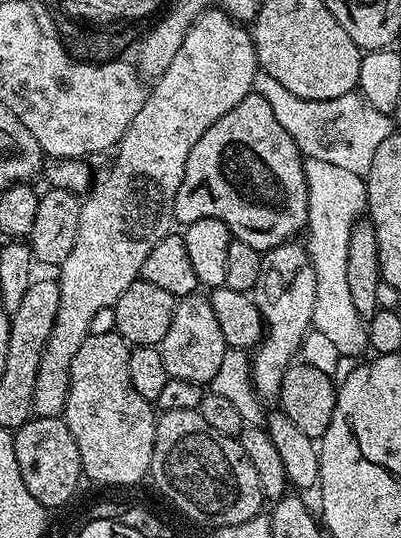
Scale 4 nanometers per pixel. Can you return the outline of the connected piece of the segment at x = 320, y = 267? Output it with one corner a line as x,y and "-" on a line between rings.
304,157
303,167
305,168
305,184
309,196
305,245
311,256
313,272
317,280
317,296
313,300
311,324
314,333
319,333
336,350
336,355
358,359
362,356
361,354
368,353
369,347
367,344
367,323
364,318
357,316
357,308
353,308
353,299
349,293
349,236
353,232
355,223
364,217
367,208
367,183
364,175
348,172
346,168
328,164
325,160

